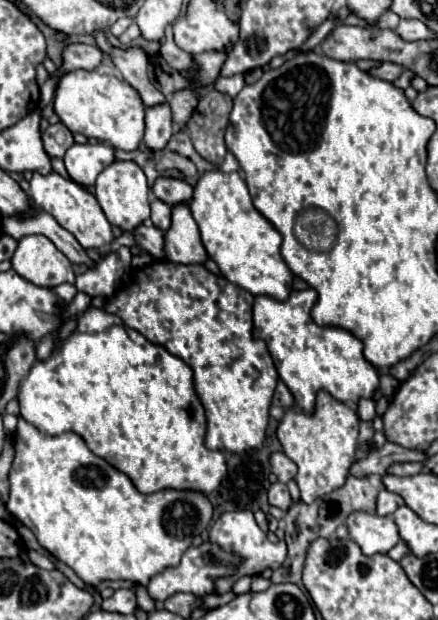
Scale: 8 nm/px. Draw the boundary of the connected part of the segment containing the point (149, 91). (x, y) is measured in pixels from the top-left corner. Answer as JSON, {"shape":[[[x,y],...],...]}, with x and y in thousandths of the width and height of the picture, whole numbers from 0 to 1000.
{"shape":[[[215,50],[210,56],[219,63],[219,73],[237,82],[237,85],[251,85],[256,95],[260,95],[260,105],[269,108],[269,115],[279,118],[279,127],[292,131],[324,156],[324,163],[338,169],[338,173],[352,173],[352,169],[370,169],[379,166],[379,156],[342,134],[338,127],[338,118],[333,118],[333,108],[338,108],[338,89],[320,79],[320,76],[306,76],[306,79],[260,79],[251,69],[247,69],[247,60],[228,50]]]}

